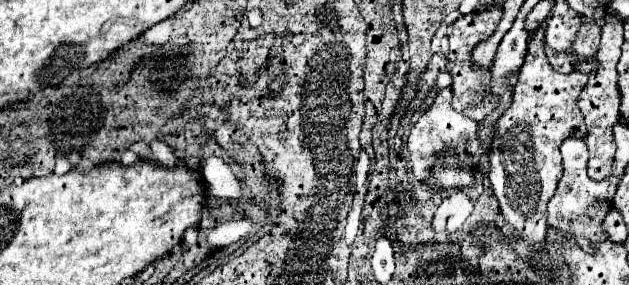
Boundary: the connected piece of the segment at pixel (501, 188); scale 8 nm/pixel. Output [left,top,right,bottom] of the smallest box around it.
[488,42,588,248]

